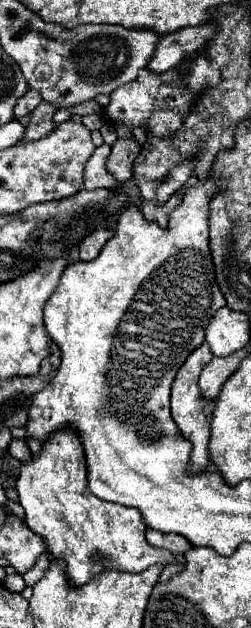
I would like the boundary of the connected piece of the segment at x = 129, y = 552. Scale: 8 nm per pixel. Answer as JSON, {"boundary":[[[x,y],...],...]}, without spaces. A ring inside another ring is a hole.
{"boundary":[[[71,431],[51,435],[37,459],[23,463],[17,479],[19,503],[25,509],[27,527],[43,537],[53,559],[65,561],[67,579],[73,587],[91,581],[99,571],[143,571],[151,565],[171,565],[175,557],[169,551],[153,547],[145,539],[147,523],[133,507],[107,503],[87,489],[85,455],[81,441]]]}

